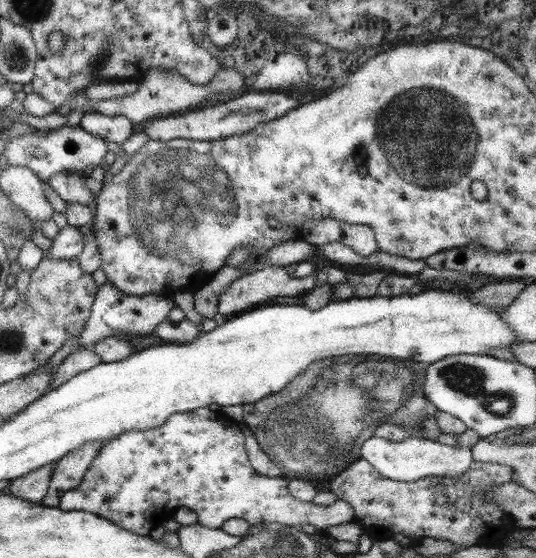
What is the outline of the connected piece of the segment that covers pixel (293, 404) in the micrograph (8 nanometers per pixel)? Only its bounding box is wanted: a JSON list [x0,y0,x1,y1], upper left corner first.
[242,355,438,484]

